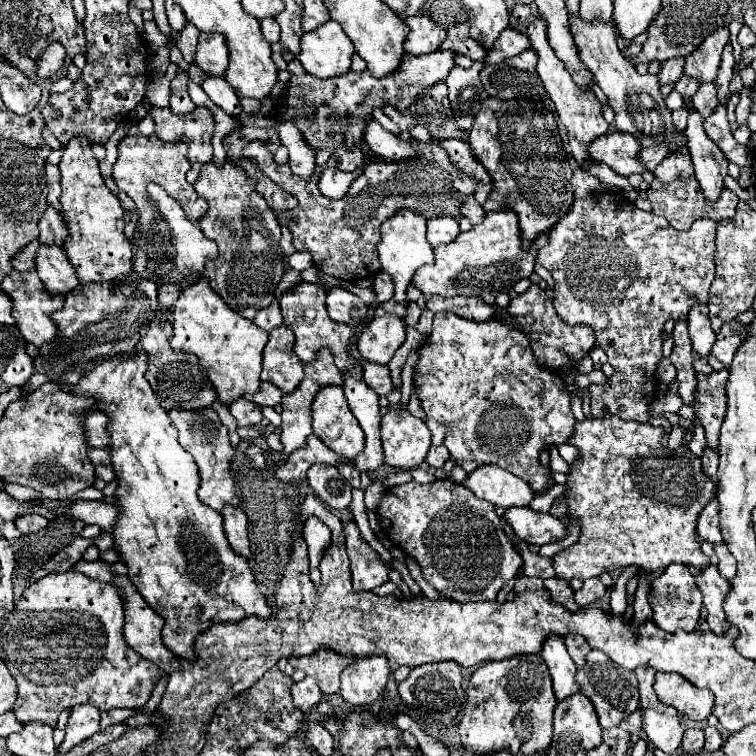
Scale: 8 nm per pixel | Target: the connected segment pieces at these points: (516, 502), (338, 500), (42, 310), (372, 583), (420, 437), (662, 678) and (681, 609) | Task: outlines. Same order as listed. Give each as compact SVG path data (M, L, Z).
M483 466L473 470L463 484L469 486L477 498L503 508L529 506L533 500L533 492L525 480L497 466Z
M315 464L307 472L313 492L331 508L347 508L351 504L351 484L331 464Z
M13 270L13 274L9 274L3 282L1 288L5 290L5 294L9 294L9 298L13 300L13 318L17 320L17 326L21 330L21 334L25 336L27 342L31 342L33 346L41 348L43 344L49 344L55 340L55 336L59 334L57 324L53 322L53 314L63 308L63 300L59 298L49 298L49 292L45 290L43 282L39 280L37 272L17 272Z
M353 520L343 522L343 532L347 538L347 556L351 562L351 578L359 590L373 590L389 578L389 564L363 540L357 524Z
M391 410L381 420L381 442L385 452L385 464L399 470L417 468L431 448L431 432L421 418L411 416L407 410Z
M655 674L655 694L663 704L675 706L689 718L707 718L713 706L711 690L701 690L681 674Z
M679 562L669 564L663 570L663 574L651 582L651 590L649 590L649 604L655 608L655 624L667 632L675 632L679 628L683 628L687 632L695 632L697 622L699 622L699 612L703 606L701 598L703 596L695 584L691 570Z

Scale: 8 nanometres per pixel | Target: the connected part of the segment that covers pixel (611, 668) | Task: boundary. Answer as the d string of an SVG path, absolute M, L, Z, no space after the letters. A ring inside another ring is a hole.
M591 650L587 654L585 664L581 668L577 668L575 676L577 676L577 684L581 688L581 694L593 702L601 728L605 728L605 730L619 726L619 722L639 706L639 690L637 690L637 678L633 674L633 670L625 670L625 668L613 664L613 660L599 650ZM635 692L637 692L637 702L635 702Z

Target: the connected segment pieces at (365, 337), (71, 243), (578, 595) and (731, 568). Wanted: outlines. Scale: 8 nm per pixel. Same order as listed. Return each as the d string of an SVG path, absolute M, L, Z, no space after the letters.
M375 308L373 318L357 336L357 350L363 362L387 366L397 348L405 342L405 330L403 318Z
M75 136L67 142L61 162L61 204L63 220L69 226L69 240L65 246L69 262L77 270L81 284L89 282L119 282L131 274L133 248L123 234L123 206L119 198L105 186L99 160L93 154L91 142L85 136Z
M589 578L589 580L583 582L583 588L575 592L575 602L583 608L583 606L597 602L605 594L607 594L607 588L603 586L603 582L599 578Z
M715 546L715 554L717 554L717 558L719 558L719 574L723 576L723 578L727 578L727 580L731 580L731 578L735 578L735 558L733 558L733 554L727 550L727 546Z

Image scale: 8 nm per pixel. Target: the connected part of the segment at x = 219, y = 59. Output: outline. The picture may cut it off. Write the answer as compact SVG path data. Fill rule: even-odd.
M199 34L195 64L211 76L223 76L229 62L229 48L223 34Z

